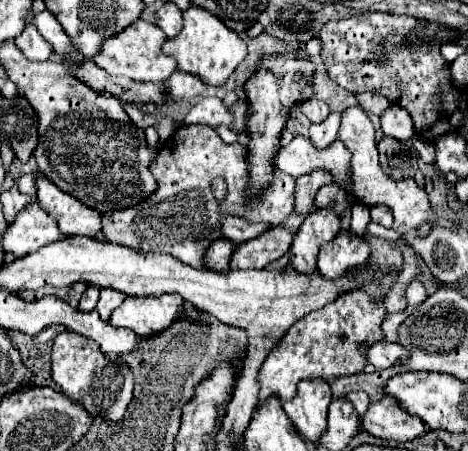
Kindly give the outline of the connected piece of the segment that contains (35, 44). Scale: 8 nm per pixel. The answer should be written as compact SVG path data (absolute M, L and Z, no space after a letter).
M26 24L22 34L16 38L16 46L20 48L20 52L32 60L32 62L44 62L52 58L52 46L40 36L40 32L36 32L36 28L32 24Z

